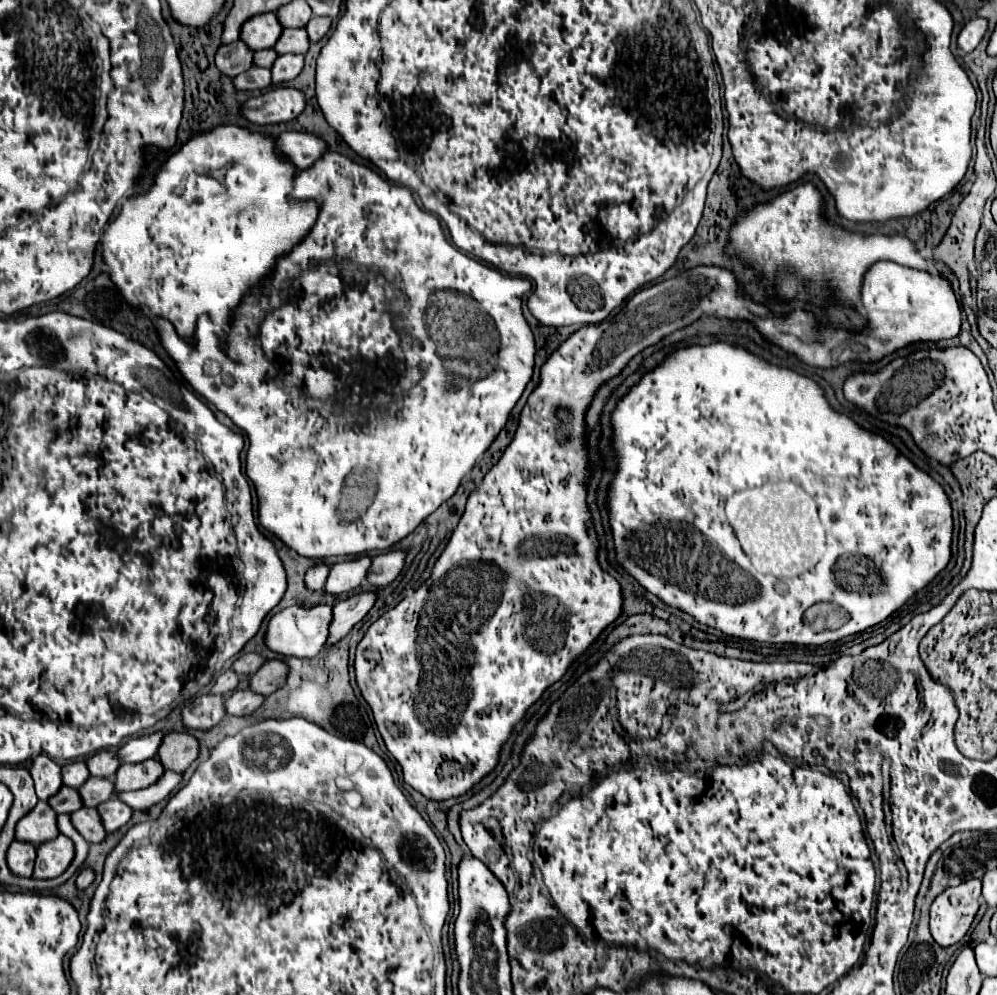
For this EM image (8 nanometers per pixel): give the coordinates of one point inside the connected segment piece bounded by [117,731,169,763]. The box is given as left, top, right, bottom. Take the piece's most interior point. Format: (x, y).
(142, 748)

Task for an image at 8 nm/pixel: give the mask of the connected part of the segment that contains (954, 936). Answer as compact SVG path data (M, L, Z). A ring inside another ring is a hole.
M969 879L957 887L943 891L931 905L931 935L943 945L959 943L969 931L981 897L981 881Z

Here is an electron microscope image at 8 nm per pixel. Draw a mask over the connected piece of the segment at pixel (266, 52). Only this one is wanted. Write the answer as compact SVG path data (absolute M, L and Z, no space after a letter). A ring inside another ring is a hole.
M263 49L263 51L255 51L255 65L259 67L271 67L277 59L277 51L275 49Z

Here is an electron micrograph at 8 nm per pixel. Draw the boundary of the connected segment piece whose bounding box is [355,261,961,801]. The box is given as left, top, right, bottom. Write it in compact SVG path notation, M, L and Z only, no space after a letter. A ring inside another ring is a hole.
M877 261L873 263L865 277L863 277L863 287L861 287L861 298L859 304L859 311L867 317L867 325L863 327L863 331L847 331L845 327L829 327L829 331L821 331L819 329L819 323L815 319L815 315L811 311L805 311L805 309L795 309L787 315L773 315L771 317L771 311L767 305L755 301L751 295L745 295L741 291L741 285L735 277L733 271L729 269L723 269L723 267L717 267L717 265L697 265L693 269L687 269L683 273L679 273L677 277L671 277L667 281L659 281L647 289L641 289L637 291L627 303L625 307L609 317L607 321L603 323L597 323L597 325L585 325L581 327L579 331L575 331L567 341L563 341L559 345L559 349L543 363L541 367L541 375L539 375L539 385L533 389L533 393L529 395L521 415L519 415L519 425L517 425L517 431L513 435L513 441L507 445L507 449L503 451L501 459L487 471L487 475L483 477L483 481L479 483L479 491L477 493L471 493L469 495L469 501L467 501L467 507L465 507L465 513L459 521L459 525L455 527L445 551L441 553L441 557L437 559L435 567L433 567L433 573L431 577L407 599L403 599L397 607L389 609L385 615L381 615L365 633L365 637L361 639L361 643L357 645L357 655L355 655L355 675L357 675L357 685L361 689L361 695L363 699L371 705L373 709L373 717L375 717L375 723L379 727L379 733L389 749L389 753L397 759L397 763L401 765L403 769L403 779L405 783L409 783L413 789L417 789L419 793L423 793L427 799L435 799L435 801L443 801L443 799L451 799L451 797L459 797L463 793L467 793L477 781L481 781L481 777L485 777L489 771L493 771L493 767L497 765L497 759L499 759L499 749L501 745L507 741L507 737L511 735L511 729L513 725L523 717L523 713L527 711L527 707L531 703L535 703L541 693L553 685L555 681L559 681L565 673L565 669L571 665L571 661L575 657L579 657L595 639L597 635L609 625L613 623L619 613L621 613L621 587L619 583L603 573L599 569L599 563L597 563L597 539L593 535L589 535L589 529L591 529L591 517L589 517L589 511L587 511L587 505L585 505L585 485L589 481L589 473L585 471L585 439L583 439L583 417L585 417L585 411L591 403L591 397L595 393L595 389L607 381L609 377L617 375L625 365L627 361L637 355L639 351L643 351L645 347L657 343L661 337L697 321L697 315L703 315L703 309L709 309L709 315L715 315L715 317L729 317L729 319L749 319L771 343L777 343L781 345L783 349L795 353L801 361L805 361L807 365L813 365L813 367L835 367L835 365L841 365L845 363L847 359L861 359L861 361L877 361L909 343L915 343L915 341L941 341L941 339L949 339L949 337L955 337L959 333L959 327L961 327L961 307L959 307L959 301L953 293L953 287L951 287L951 281L937 273L937 275L931 275L927 271L917 271L917 269L911 269L911 267L905 267L905 265L897 265L893 261ZM857 347L863 347L861 353L857 353ZM419 663L421 663L421 691L423 691L423 697L425 699L415 699L415 691L419 691Z

